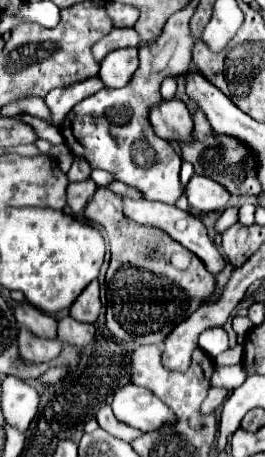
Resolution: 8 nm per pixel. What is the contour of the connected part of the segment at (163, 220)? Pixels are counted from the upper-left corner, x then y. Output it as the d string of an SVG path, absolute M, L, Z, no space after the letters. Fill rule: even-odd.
M121 196L123 200L123 212L129 220L137 222L137 224L145 224L145 226L155 226L159 230L163 230L165 234L169 234L175 242L179 242L181 246L185 246L187 250L191 250L193 254L197 254L203 264L207 266L207 270L211 274L217 274L219 270L223 270L225 266L225 260L223 256L219 254L219 250L215 248L215 244L211 242L209 234L207 234L207 228L203 226L203 222L183 210L179 210L177 206L167 206L167 204L161 204L161 202L149 202L149 200L133 200L129 196Z

